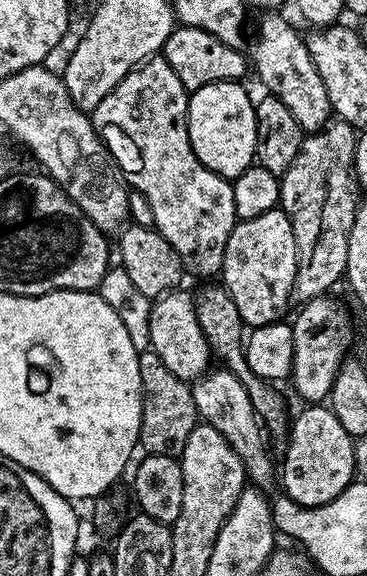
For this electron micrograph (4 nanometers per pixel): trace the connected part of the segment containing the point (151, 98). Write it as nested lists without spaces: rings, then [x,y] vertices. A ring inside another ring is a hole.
[[[157,55],[142,62],[137,69],[129,71],[122,83],[118,83],[118,87],[114,87],[114,91],[110,91],[110,95],[106,95],[102,103],[98,103],[90,116],[96,134],[104,141],[117,170],[127,178],[135,192],[137,189],[144,196],[144,201],[152,212],[151,224],[163,235],[166,243],[170,243],[170,247],[178,251],[185,270],[196,277],[212,277],[220,273],[226,239],[230,239],[230,231],[238,218],[234,211],[232,181],[207,169],[198,155],[194,155],[188,130],[189,96],[190,90],[182,87],[182,79],[174,75],[174,67],[166,63],[163,55]]]

